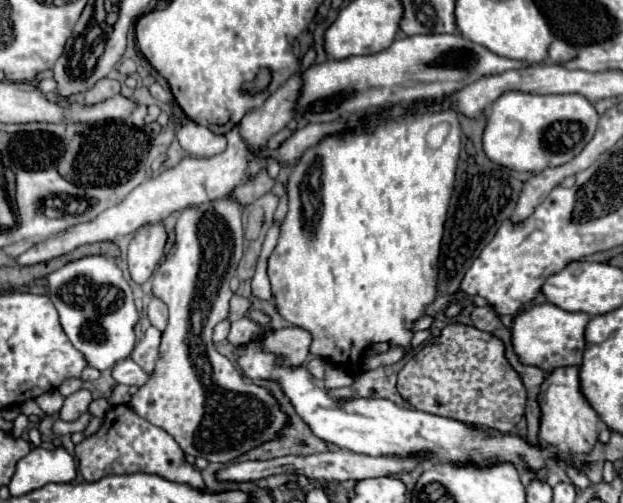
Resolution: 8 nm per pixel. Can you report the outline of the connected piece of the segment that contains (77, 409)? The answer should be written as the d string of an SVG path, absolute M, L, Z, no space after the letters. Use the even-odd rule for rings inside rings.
M79 390L79 392L71 394L71 396L67 396L65 402L63 402L63 408L59 412L61 420L65 420L65 422L77 420L83 412L87 412L91 400L93 400L93 396L91 396L89 390Z

